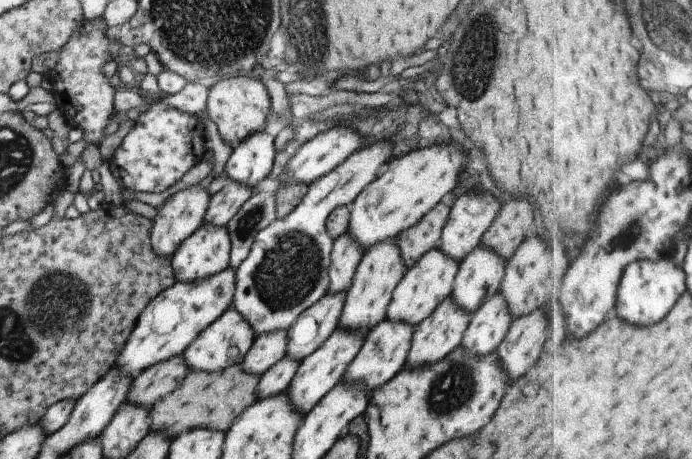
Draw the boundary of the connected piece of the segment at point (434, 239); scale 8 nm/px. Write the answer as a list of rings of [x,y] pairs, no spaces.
[[[437,203],[421,220],[398,234],[396,243],[405,268],[413,266],[428,250],[439,248],[448,210],[445,204]]]

